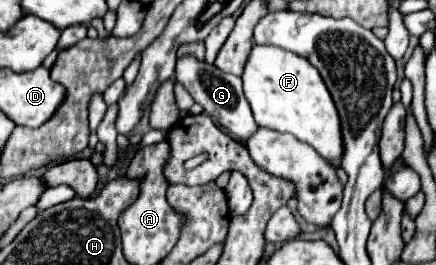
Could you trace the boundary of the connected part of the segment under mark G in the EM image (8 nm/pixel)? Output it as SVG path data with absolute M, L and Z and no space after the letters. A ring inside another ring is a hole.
M184 54L176 60L176 82L180 82L190 92L190 96L204 108L204 112L210 114L236 140L244 142L256 130L256 122L250 114L250 104L246 102L246 96L242 92L240 76L212 68L192 54Z

